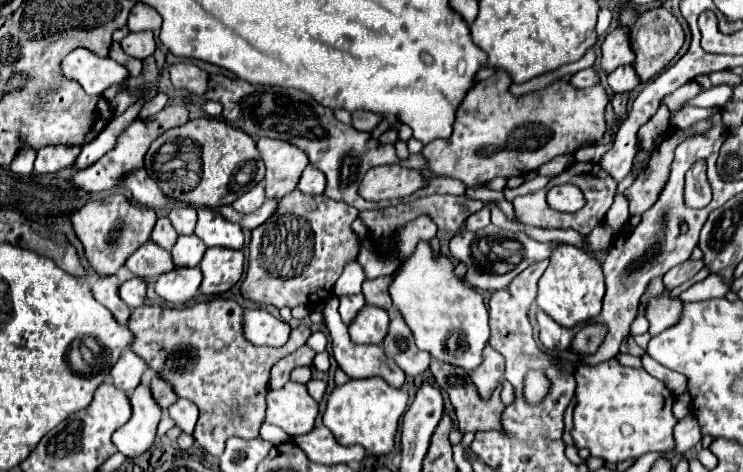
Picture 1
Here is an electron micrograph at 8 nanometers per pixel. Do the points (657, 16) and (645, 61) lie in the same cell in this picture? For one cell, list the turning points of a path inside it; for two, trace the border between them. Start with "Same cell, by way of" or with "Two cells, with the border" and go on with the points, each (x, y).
Same cell, by way of (653, 36)

